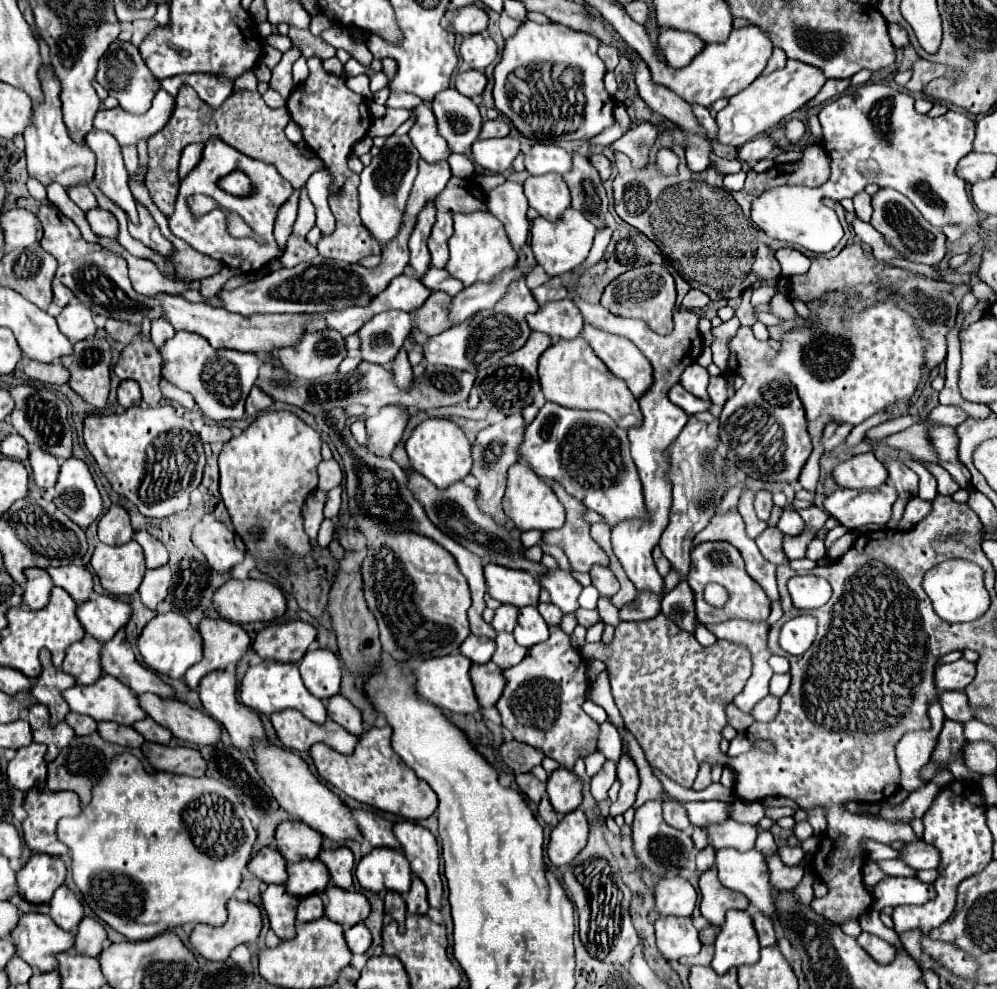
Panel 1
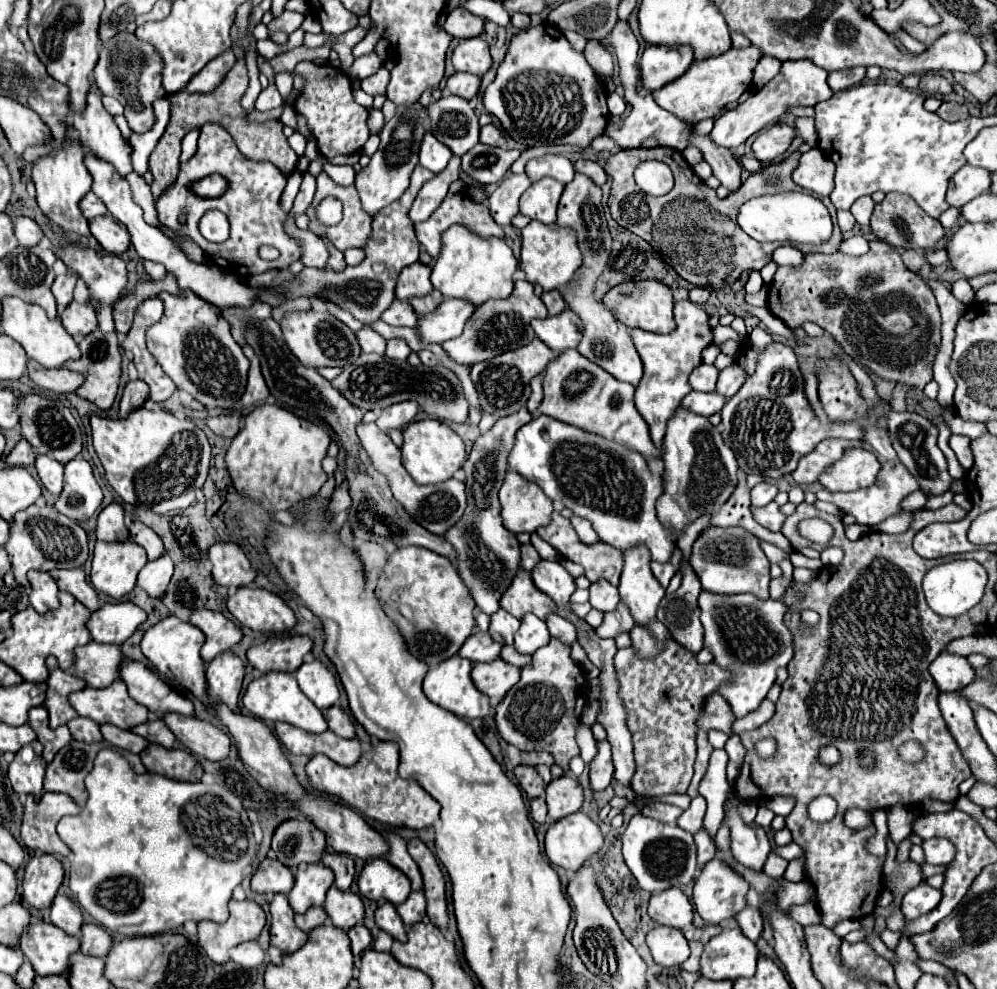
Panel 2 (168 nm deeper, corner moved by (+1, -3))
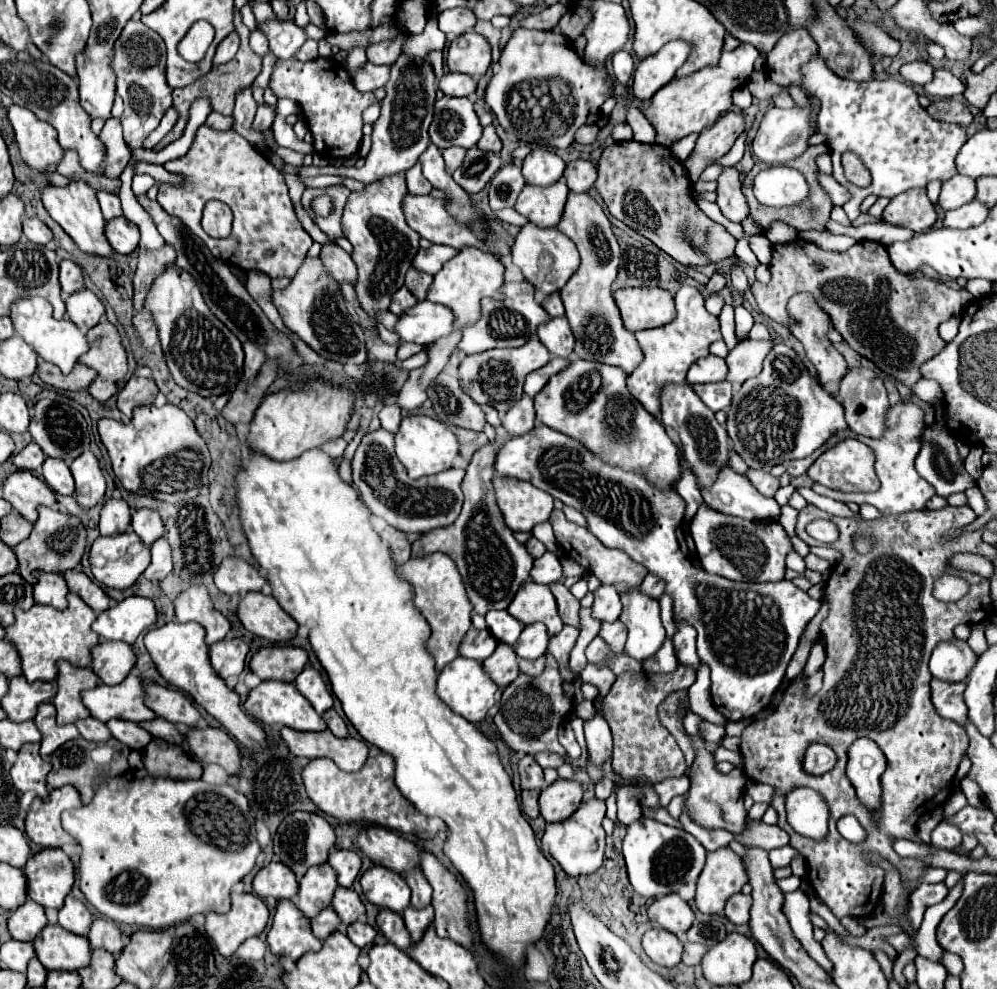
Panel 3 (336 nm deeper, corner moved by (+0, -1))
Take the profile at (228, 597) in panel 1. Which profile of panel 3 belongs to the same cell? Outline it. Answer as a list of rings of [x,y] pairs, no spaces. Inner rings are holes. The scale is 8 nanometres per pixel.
[[[247,593],[237,609],[243,627],[271,643],[287,643],[297,635],[295,619],[273,599],[263,593]]]

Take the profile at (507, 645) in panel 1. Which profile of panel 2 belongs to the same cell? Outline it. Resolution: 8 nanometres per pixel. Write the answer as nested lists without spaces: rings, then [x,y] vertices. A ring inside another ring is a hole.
[[[504,645],[504,647],[502,647],[502,653],[500,653],[500,659],[504,659],[504,661],[510,663],[510,665],[524,667],[524,665],[530,663],[532,657],[530,657],[530,655],[522,655],[522,653],[518,653],[514,645]]]

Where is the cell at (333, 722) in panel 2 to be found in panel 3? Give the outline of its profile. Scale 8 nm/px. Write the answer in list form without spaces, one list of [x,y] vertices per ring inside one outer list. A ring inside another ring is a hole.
[[[329,709],[329,711],[323,715],[323,719],[325,719],[329,731],[331,731],[335,737],[347,737],[347,725],[345,725],[345,721],[337,715],[335,709]]]

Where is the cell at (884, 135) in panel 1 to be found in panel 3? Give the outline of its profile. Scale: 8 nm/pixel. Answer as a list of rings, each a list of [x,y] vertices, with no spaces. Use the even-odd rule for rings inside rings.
[[[819,53],[801,67],[801,73],[801,87],[809,87],[809,93],[821,101],[817,125],[819,133],[829,137],[827,145],[833,157],[833,177],[853,195],[853,199],[843,205],[849,221],[857,217],[861,201],[871,193],[891,199],[911,187],[925,187],[933,179],[947,181],[957,173],[957,143],[967,141],[965,129],[929,117],[909,85],[891,79],[873,79],[867,83],[841,79],[825,65],[825,59],[819,57]],[[845,151],[855,151],[871,169],[873,181],[869,187],[853,187],[853,183],[847,181],[841,167],[841,155]]]

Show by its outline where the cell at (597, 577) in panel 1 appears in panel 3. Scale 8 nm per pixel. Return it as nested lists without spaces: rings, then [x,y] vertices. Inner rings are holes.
[[[601,585],[595,593],[591,615],[601,623],[613,623],[621,615],[621,599],[611,585]]]

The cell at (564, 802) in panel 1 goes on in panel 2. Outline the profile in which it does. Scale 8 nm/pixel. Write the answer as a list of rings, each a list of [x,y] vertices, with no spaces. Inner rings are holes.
[[[568,775],[552,779],[546,787],[546,803],[548,803],[548,815],[554,821],[572,815],[582,805],[580,783]]]

